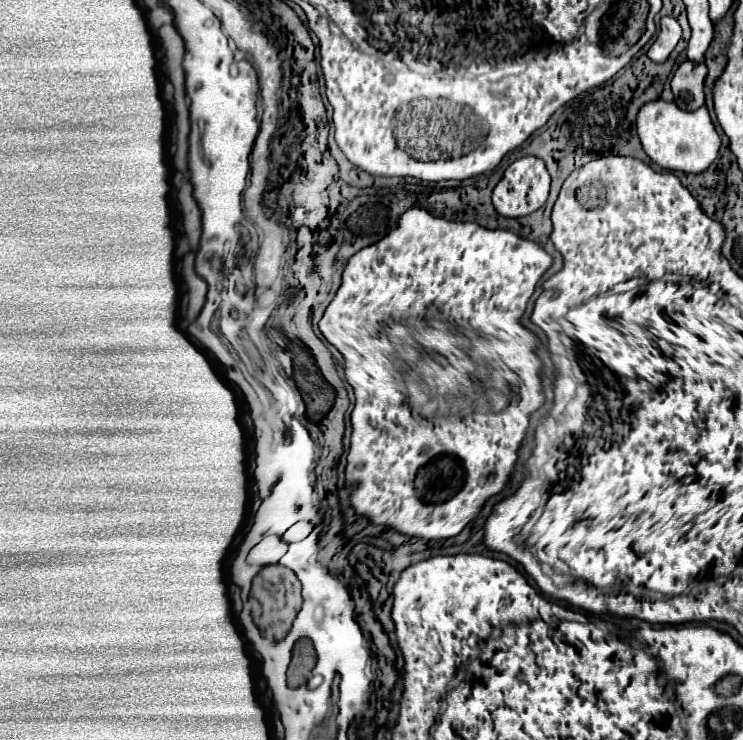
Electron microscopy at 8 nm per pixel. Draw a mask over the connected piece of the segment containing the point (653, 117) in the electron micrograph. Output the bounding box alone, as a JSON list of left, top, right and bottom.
[635,100,721,174]

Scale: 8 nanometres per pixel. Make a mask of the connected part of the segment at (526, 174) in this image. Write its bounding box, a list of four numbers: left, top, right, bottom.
[493,156,551,218]

